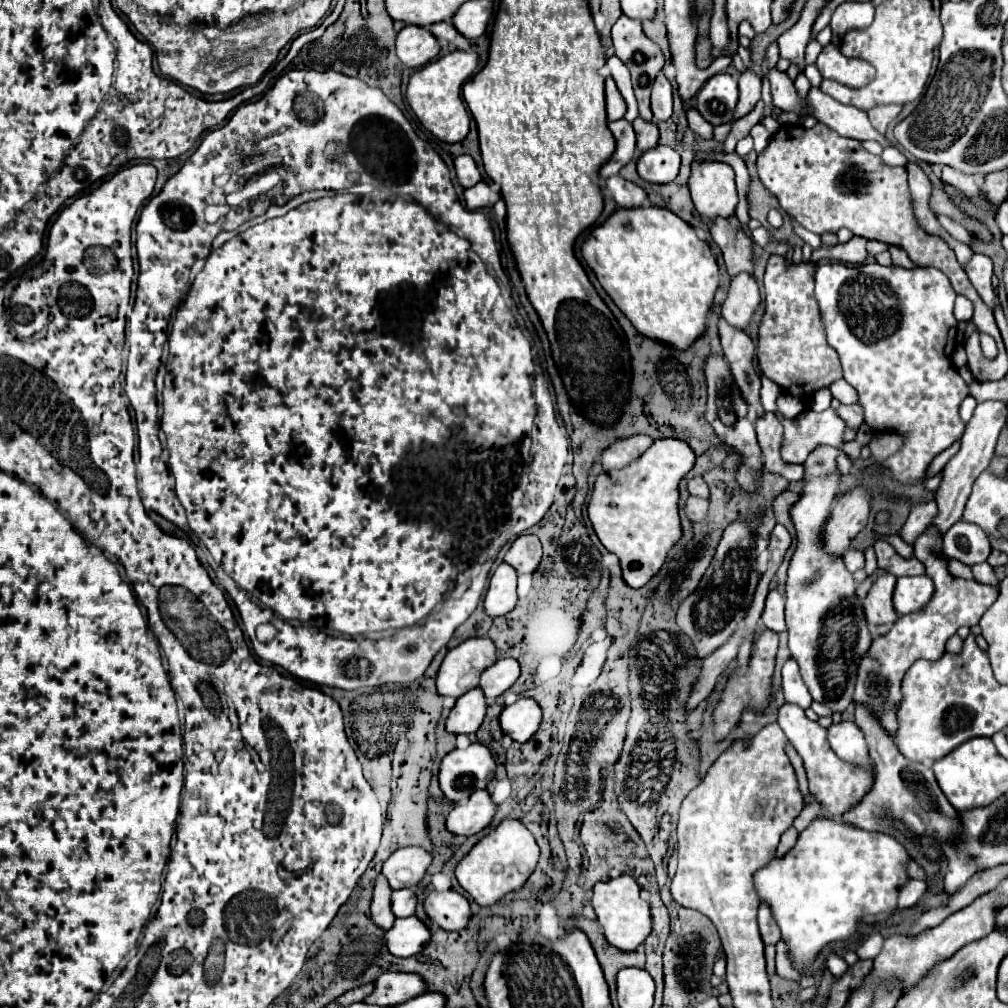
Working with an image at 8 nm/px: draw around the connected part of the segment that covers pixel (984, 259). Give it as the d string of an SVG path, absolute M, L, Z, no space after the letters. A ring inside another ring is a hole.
M972 254L972 258L964 264L964 270L966 270L972 286L980 294L980 298L994 312L994 308L1000 304L1000 300L992 288L992 260L984 254Z

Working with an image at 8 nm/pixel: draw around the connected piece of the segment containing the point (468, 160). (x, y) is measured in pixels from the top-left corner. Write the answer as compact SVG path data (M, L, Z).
M458 156L454 160L454 166L456 166L456 174L458 174L458 180L464 188L472 188L476 186L480 180L482 180L482 174L476 166L476 162L472 160L472 156Z

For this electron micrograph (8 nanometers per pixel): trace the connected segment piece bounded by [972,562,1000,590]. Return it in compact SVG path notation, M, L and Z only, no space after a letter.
M988 562L978 564L978 566L972 566L972 572L974 572L974 580L976 580L976 582L988 584L988 586L992 586L994 590L1000 590L1000 588L998 588L998 578L994 576L994 570L992 570L992 566L990 566Z

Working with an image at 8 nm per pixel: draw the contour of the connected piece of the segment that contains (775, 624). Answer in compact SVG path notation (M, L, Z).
M772 590L766 598L766 608L762 614L762 622L766 628L774 632L786 632L784 628L784 596Z

